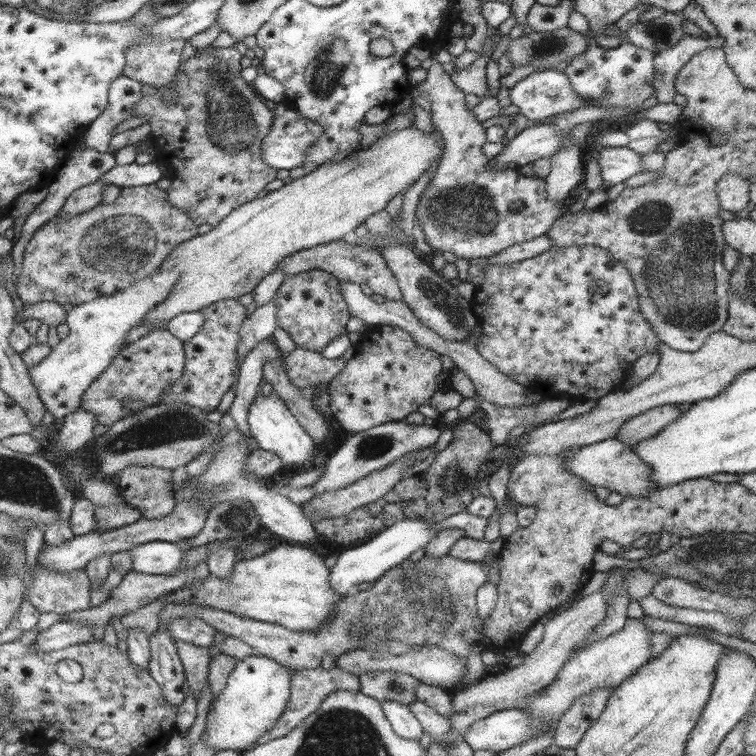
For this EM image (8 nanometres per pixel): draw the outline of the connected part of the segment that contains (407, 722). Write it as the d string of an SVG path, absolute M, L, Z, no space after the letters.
M385 700L380 703L380 706L383 706L383 713L387 715L392 730L400 738L420 740L423 726L419 719L415 717L409 705L393 700Z

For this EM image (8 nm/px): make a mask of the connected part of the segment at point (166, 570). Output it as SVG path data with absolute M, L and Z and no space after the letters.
M145 542L128 550L133 558L131 570L153 575L174 574L183 564L185 551L177 543Z

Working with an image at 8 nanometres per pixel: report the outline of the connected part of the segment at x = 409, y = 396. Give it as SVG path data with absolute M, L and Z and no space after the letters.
M370 325L354 346L356 353L353 358L348 360L343 371L329 382L327 389L330 395L332 418L340 422L344 430L362 433L388 422L407 422L409 414L418 412L420 406L430 405L432 398L436 398L436 394L445 392L444 388L440 389L440 375L449 372L444 371L444 362L441 362L442 354L420 346L408 331L390 325Z

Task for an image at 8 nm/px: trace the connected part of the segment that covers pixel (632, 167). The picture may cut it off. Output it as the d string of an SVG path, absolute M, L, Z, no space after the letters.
M627 146L603 148L597 157L602 180L608 188L644 172L642 156Z

